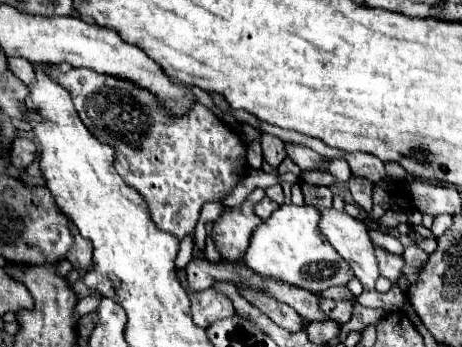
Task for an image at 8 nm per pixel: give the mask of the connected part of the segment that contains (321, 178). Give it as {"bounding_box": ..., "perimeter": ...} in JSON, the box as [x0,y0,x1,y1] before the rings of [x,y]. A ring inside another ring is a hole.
{"bounding_box":[301,172,335,186],"perimeter":[[[313,172],[313,174],[301,174],[303,182],[307,184],[317,184],[317,186],[331,186],[335,182],[335,178],[329,178],[329,174],[321,174],[321,172]]]}

